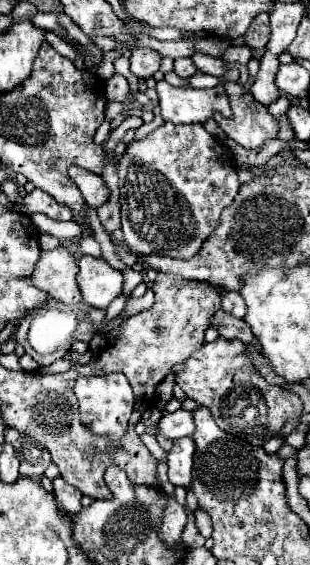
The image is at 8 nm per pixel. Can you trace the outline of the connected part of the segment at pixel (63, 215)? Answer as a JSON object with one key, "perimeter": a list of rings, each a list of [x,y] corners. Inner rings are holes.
{"perimeter":[[[34,189],[34,191],[30,191],[24,199],[22,199],[22,203],[26,205],[26,209],[28,209],[28,213],[44,213],[44,215],[48,215],[50,219],[58,219],[58,221],[72,221],[72,209],[68,207],[68,205],[62,205],[62,203],[58,203],[56,199],[52,199],[48,193],[44,193],[44,191],[40,191],[40,189]]]}

